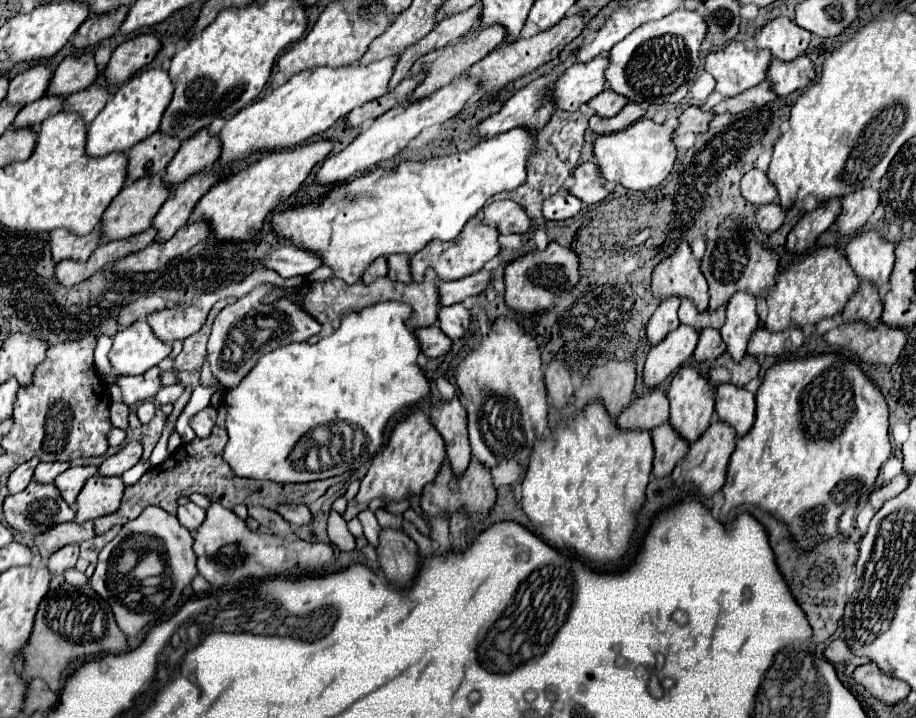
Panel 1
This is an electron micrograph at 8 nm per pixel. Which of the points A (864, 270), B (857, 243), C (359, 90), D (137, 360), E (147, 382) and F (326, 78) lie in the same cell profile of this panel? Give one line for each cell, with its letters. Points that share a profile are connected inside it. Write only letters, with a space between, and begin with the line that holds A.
A B
C F
D
E

